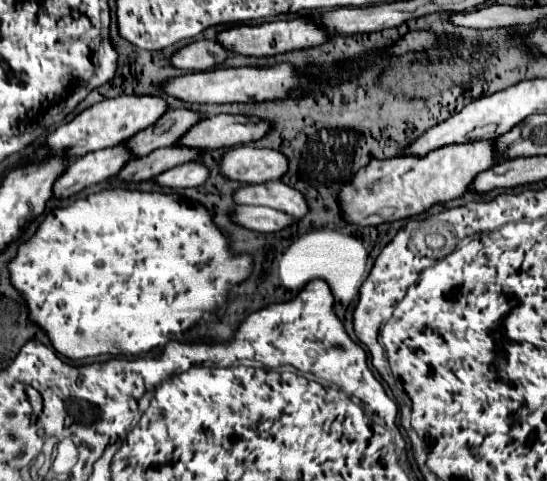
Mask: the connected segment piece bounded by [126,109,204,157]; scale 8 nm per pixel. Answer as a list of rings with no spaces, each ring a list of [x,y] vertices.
[[[174,109],[164,113],[152,127],[140,131],[136,137],[128,139],[126,143],[138,157],[144,157],[154,149],[174,147],[176,141],[180,141],[180,137],[184,137],[184,133],[202,119],[204,115],[200,111]]]

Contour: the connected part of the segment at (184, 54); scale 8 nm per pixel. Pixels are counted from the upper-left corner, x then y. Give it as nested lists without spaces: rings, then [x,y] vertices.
[[[200,39],[182,47],[174,57],[172,65],[184,71],[206,71],[220,67],[230,57],[230,51],[216,39]]]

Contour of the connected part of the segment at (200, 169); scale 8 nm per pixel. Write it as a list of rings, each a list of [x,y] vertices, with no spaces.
[[[202,161],[180,165],[174,169],[168,169],[156,177],[156,183],[162,187],[172,187],[172,189],[186,189],[186,187],[200,187],[208,181],[208,167]]]

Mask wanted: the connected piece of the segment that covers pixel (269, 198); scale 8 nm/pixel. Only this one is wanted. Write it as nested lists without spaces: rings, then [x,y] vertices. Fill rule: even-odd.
[[[282,181],[244,185],[234,193],[234,199],[238,205],[264,205],[284,211],[296,219],[308,213],[308,203],[304,201],[304,195]]]

